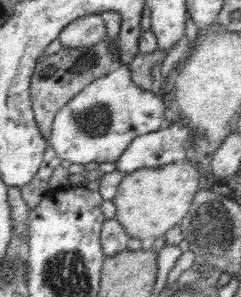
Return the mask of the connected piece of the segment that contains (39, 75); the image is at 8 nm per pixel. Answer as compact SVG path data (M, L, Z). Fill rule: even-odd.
M108 36L96 45L90 47L68 47L62 48L58 52L45 56L44 54L37 60L34 74L31 78L29 92L36 123L38 124L42 137L47 141L46 153L52 153L52 144L49 137L52 133L52 126L55 115L68 103L75 95L78 95L89 84L96 79L105 77L119 69L119 42L110 42Z

